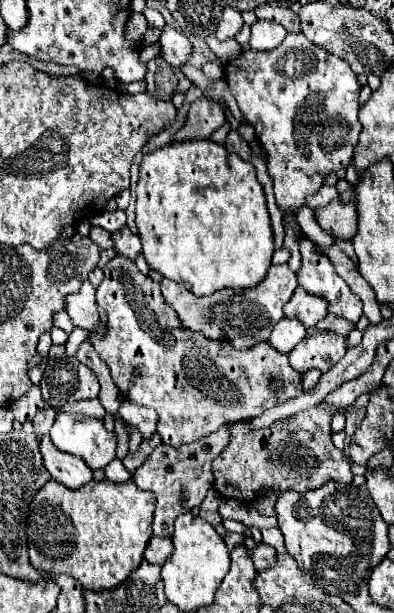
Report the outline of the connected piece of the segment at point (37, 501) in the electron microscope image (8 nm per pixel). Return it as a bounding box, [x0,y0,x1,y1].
[27,481,155,591]

